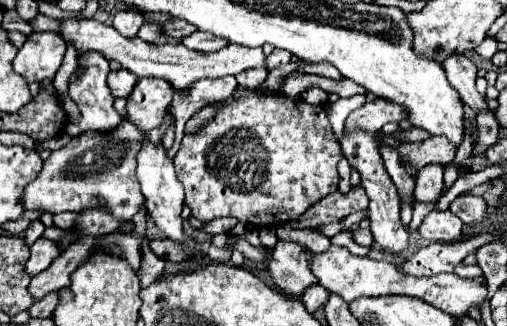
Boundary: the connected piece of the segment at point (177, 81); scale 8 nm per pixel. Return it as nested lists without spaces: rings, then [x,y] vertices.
[[[63,18],[59,34],[67,44],[75,46],[77,54],[99,52],[107,60],[115,60],[125,70],[137,74],[137,78],[145,78],[145,76],[165,78],[177,90],[183,90],[183,88],[191,86],[193,82],[197,82],[201,78],[223,78],[223,76],[229,76],[229,74],[235,76],[235,74],[239,74],[247,68],[265,66],[265,54],[263,54],[261,48],[247,48],[247,46],[229,44],[223,50],[203,54],[203,52],[189,50],[181,42],[179,44],[151,44],[151,42],[145,42],[137,36],[135,38],[125,38],[113,26],[107,26],[107,24],[97,22],[93,18]]]

